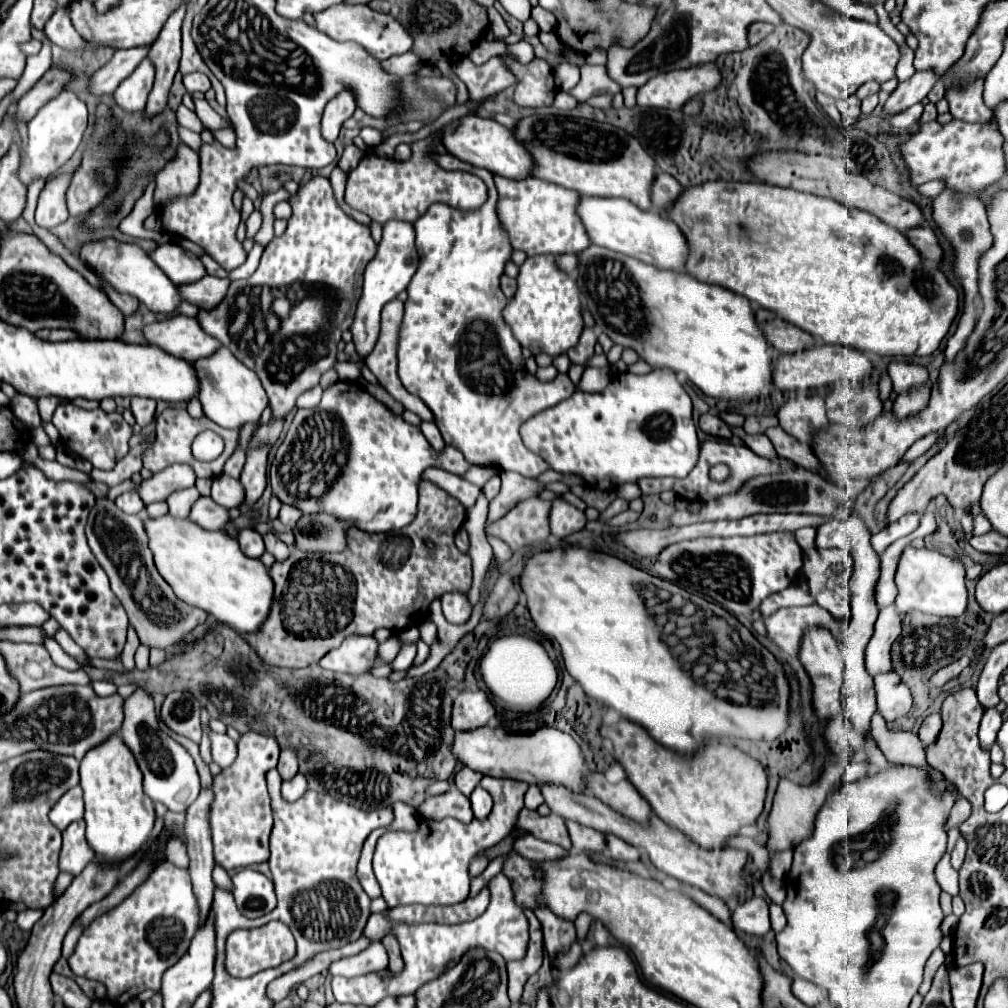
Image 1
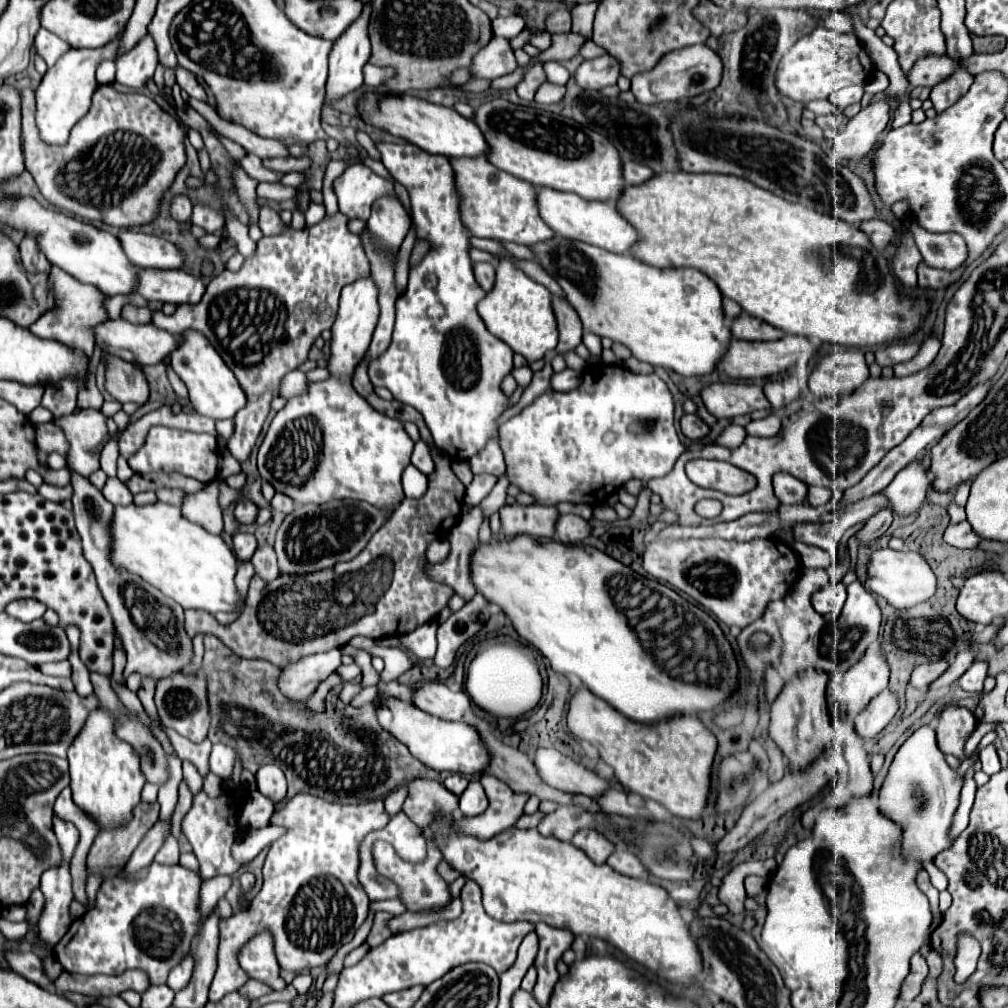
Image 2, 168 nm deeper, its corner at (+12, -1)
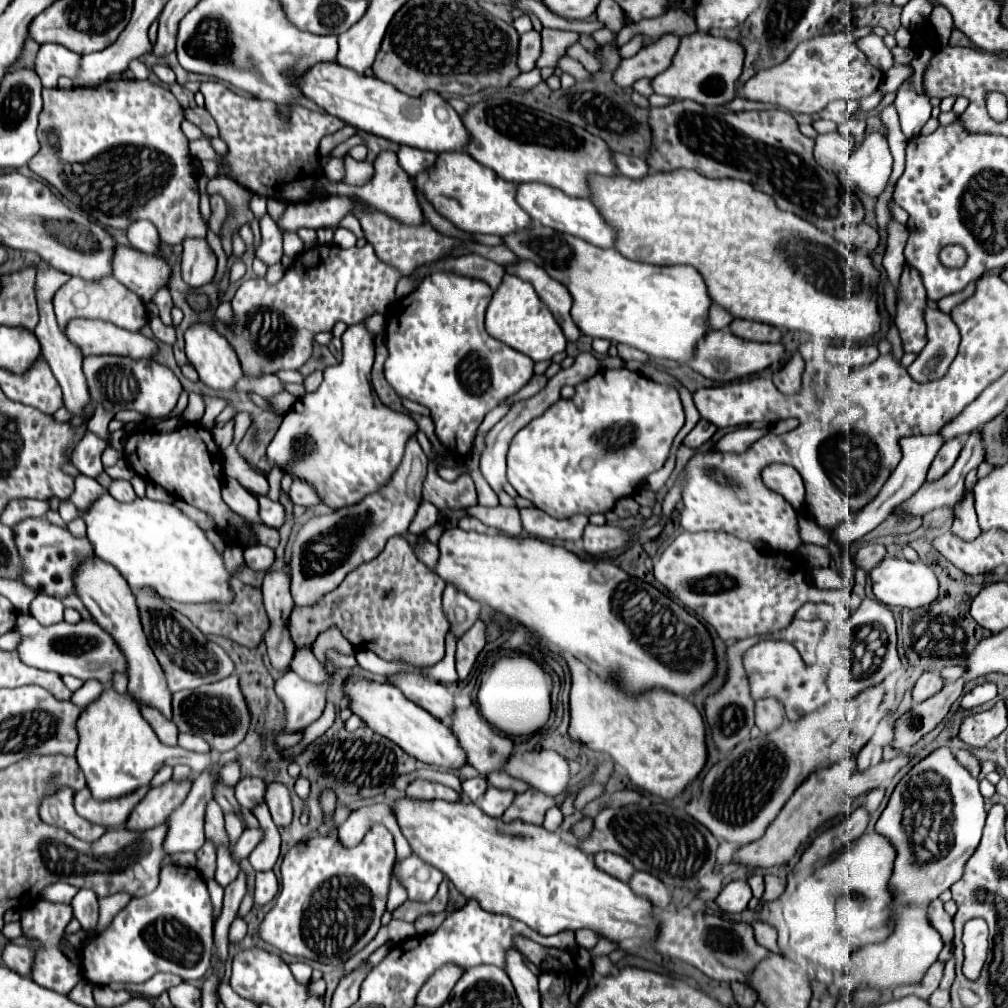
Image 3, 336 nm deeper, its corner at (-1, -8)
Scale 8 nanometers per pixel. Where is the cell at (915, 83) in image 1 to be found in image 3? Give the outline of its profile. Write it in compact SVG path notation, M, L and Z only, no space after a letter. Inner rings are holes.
M880 132L870 134L848 160L848 176L856 190L878 198L892 174L892 154L886 136Z

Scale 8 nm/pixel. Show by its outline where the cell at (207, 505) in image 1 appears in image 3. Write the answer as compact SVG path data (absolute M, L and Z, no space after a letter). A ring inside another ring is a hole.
M260 496L258 498L260 502L260 518L264 520L264 524L272 526L272 528L280 528L284 524L284 506L280 502L274 502L270 500L268 496Z

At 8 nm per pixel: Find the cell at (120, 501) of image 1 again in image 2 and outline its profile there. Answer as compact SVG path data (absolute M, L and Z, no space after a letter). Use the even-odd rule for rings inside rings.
M107 479L103 487L103 497L113 505L131 505L133 503L133 495L119 479Z

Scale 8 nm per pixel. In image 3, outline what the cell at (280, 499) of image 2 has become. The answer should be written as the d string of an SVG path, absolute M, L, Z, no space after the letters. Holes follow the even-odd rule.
M302 478L292 480L292 486L290 486L288 494L290 494L294 504L302 504L302 506L318 506L318 504L322 504L320 494L316 492L316 488L308 480L302 480Z

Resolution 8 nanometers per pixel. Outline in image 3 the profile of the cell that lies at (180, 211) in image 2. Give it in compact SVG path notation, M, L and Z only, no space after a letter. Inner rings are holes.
M186 240L182 254L182 280L200 288L210 284L216 274L216 258L206 240Z

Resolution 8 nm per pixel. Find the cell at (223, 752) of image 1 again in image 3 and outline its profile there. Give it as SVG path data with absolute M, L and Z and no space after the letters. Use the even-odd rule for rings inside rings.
M242 778L234 786L234 790L236 790L236 800L240 802L240 806L254 810L258 804L264 802L266 784L260 778Z

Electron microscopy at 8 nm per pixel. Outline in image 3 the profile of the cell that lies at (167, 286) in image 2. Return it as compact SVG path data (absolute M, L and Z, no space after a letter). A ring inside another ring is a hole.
M116 244L112 256L112 276L128 290L136 292L144 302L150 302L160 286L166 286L170 266L152 254L144 254L124 244Z

